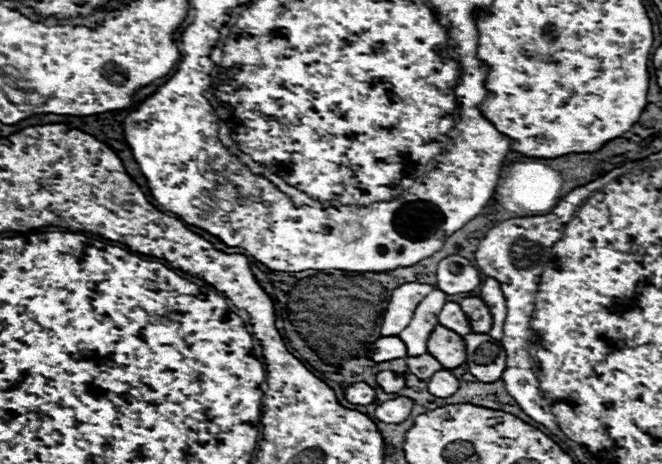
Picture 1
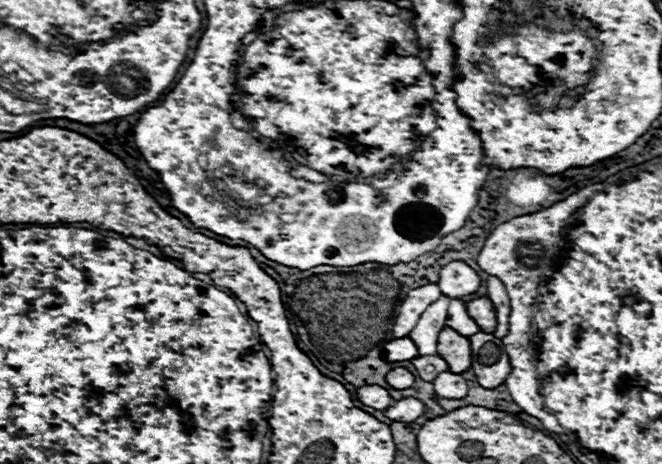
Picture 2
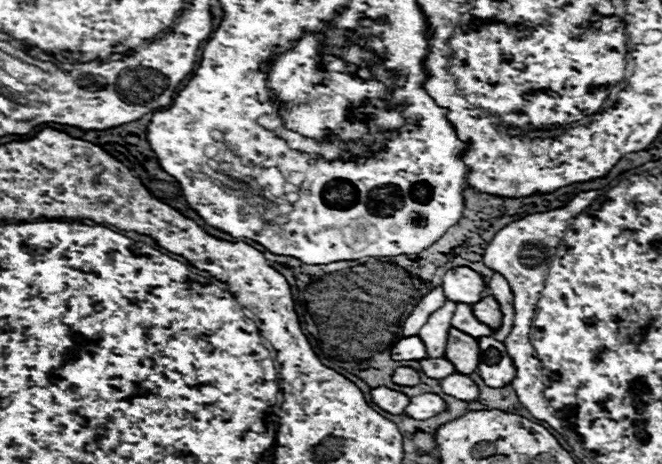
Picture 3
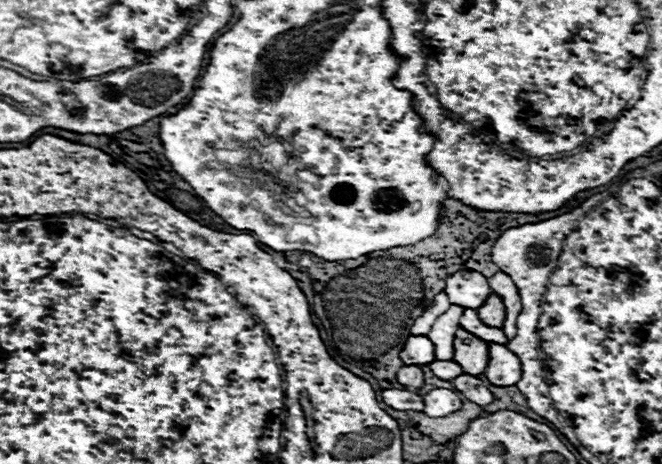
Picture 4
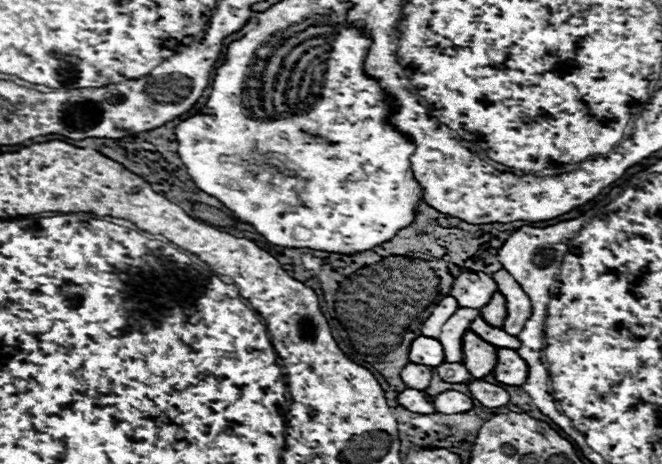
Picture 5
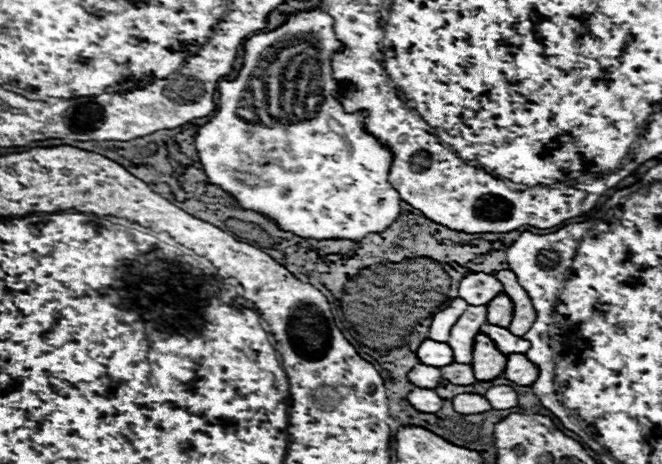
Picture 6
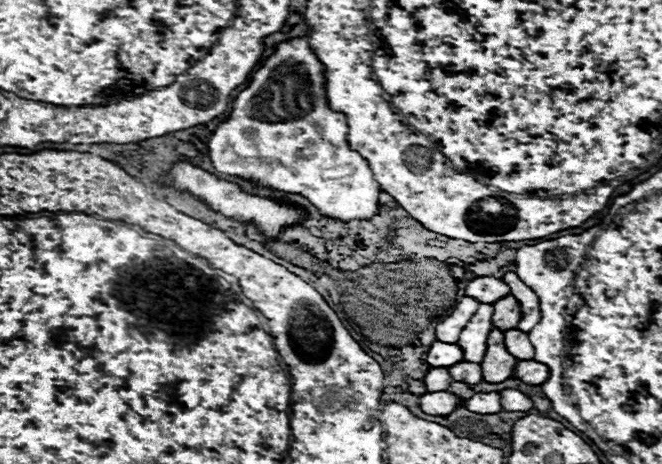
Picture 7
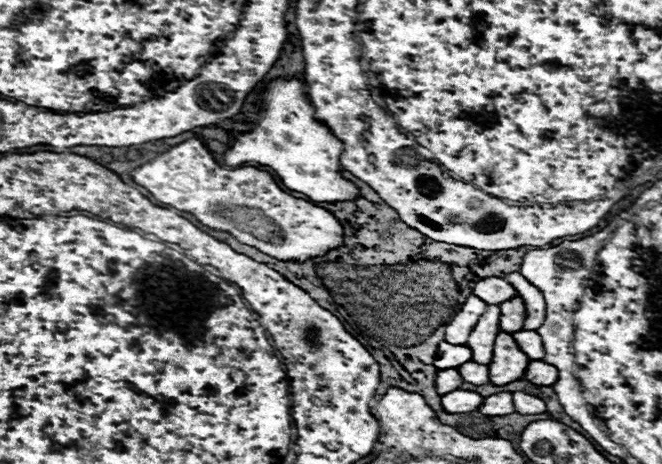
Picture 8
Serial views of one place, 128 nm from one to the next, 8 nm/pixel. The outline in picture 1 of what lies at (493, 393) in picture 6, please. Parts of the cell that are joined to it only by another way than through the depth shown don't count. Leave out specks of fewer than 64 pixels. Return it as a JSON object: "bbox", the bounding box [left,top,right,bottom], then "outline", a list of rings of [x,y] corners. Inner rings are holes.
{"bbox":[428,370,460,398],"outline":[[[438,370],[430,380],[428,380],[428,390],[430,394],[438,396],[438,398],[448,398],[452,394],[456,394],[460,388],[458,378],[450,372],[450,370]]]}

